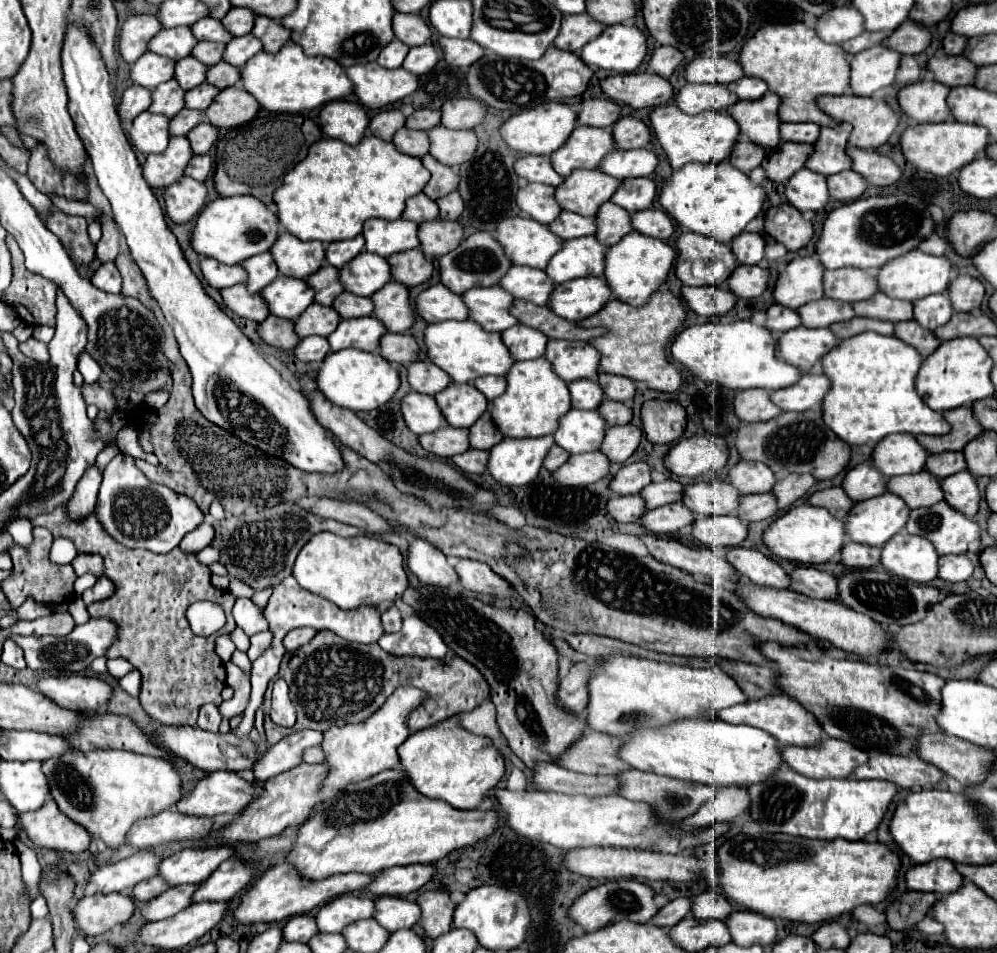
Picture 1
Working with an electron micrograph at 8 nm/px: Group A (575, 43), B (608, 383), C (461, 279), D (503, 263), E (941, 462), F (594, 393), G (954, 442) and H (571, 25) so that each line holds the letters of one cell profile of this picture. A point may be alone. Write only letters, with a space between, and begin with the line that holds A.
A H
B
C D
E
F
G

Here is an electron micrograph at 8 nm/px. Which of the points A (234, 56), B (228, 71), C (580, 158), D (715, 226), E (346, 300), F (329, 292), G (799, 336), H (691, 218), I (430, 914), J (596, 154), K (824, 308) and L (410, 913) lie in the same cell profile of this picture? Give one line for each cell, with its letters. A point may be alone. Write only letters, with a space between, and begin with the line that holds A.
A
B
C J
D H
E
F
G
I
K
L

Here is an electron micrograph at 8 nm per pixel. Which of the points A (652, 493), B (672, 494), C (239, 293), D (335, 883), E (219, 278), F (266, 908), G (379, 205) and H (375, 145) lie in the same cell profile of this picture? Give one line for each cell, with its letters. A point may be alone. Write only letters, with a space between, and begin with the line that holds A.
A B
C
D F
E
G H

